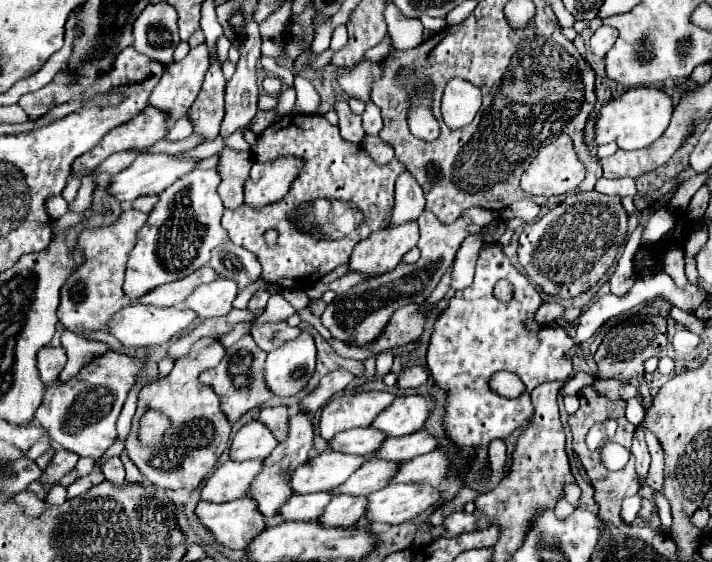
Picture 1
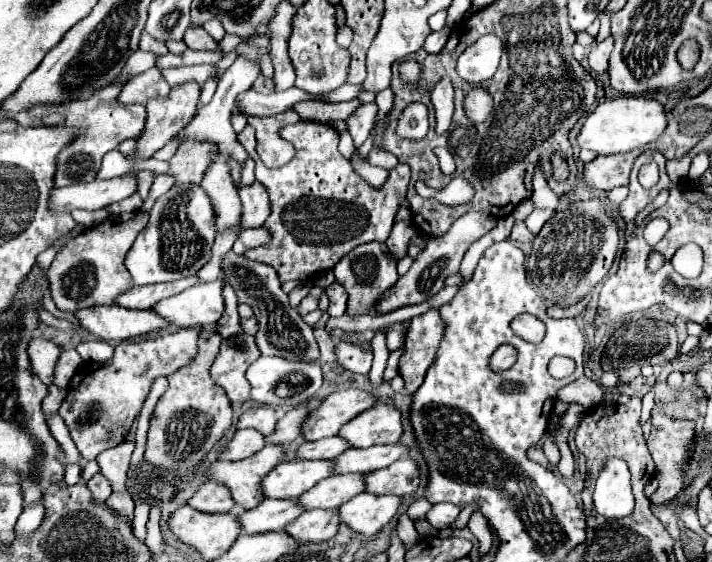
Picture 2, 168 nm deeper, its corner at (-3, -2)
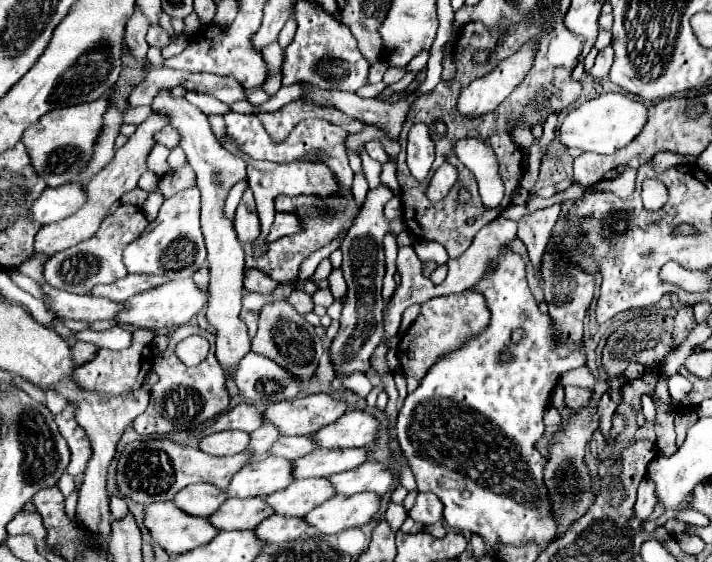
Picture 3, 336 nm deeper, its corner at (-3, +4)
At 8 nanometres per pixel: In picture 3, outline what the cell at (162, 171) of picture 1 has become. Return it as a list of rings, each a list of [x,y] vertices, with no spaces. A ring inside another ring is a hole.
[[[60,185],[60,187],[46,187],[40,197],[30,207],[30,221],[48,225],[62,221],[64,217],[70,217],[80,203],[84,203],[82,185]]]

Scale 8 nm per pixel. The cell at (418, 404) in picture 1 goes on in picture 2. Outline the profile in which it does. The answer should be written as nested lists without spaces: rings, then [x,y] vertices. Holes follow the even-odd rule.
[[[376,403],[376,407],[358,415],[340,431],[340,437],[348,439],[352,447],[372,447],[396,443],[402,437],[402,413],[394,405]]]

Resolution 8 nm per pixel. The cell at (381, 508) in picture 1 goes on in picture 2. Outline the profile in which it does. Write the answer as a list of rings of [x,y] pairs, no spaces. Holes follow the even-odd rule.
[[[360,493],[348,503],[340,505],[340,519],[352,531],[370,537],[398,517],[400,505],[402,505],[402,497],[398,495]]]

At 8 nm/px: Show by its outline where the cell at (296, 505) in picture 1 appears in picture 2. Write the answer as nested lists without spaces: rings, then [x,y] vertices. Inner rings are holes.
[[[264,499],[260,507],[244,511],[240,523],[244,533],[268,533],[282,531],[304,513],[304,507],[292,499]]]

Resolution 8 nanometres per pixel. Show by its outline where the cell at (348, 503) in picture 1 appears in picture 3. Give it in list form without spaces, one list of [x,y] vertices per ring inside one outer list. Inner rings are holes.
[[[274,513],[254,529],[254,535],[264,543],[286,543],[298,539],[306,529],[308,527],[304,525],[304,519],[280,517]]]

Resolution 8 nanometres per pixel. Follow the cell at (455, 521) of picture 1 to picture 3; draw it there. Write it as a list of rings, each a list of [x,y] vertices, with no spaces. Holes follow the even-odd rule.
[[[418,493],[414,507],[408,511],[408,515],[422,523],[422,525],[432,525],[442,519],[442,505],[440,499],[434,493]]]

